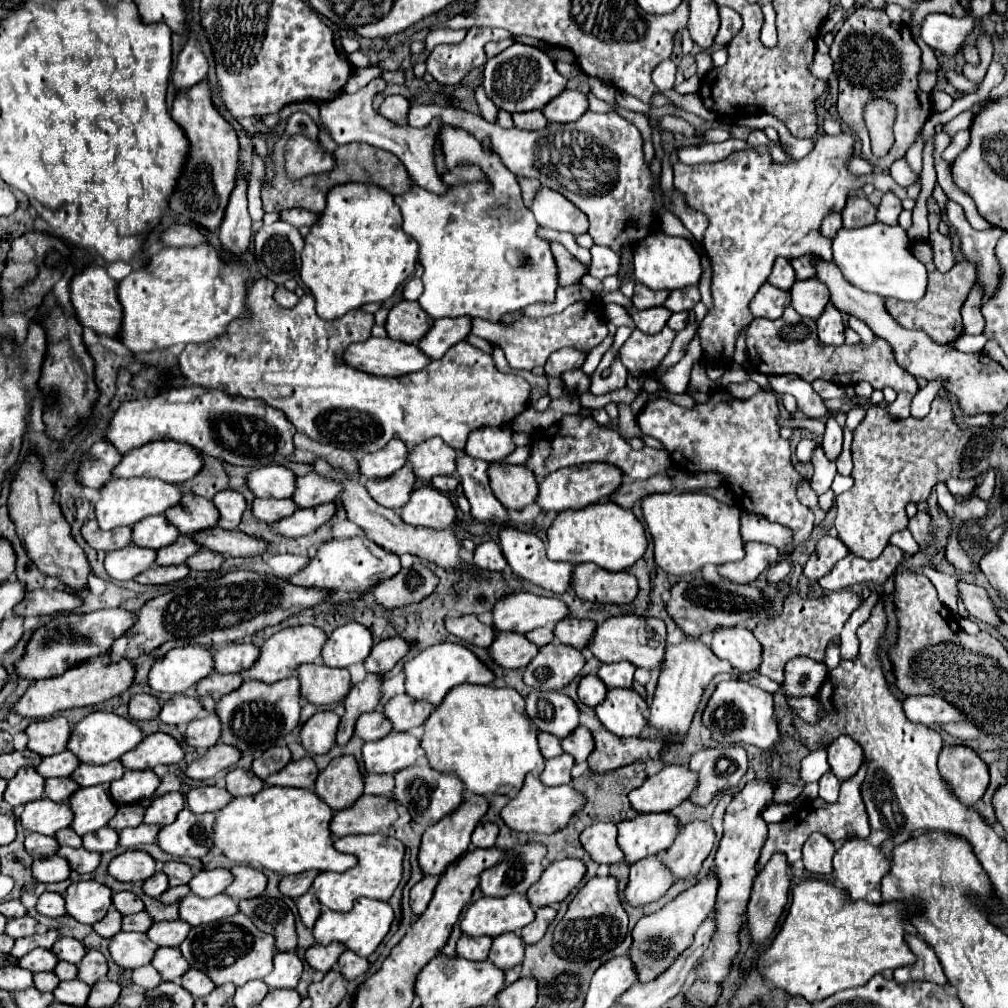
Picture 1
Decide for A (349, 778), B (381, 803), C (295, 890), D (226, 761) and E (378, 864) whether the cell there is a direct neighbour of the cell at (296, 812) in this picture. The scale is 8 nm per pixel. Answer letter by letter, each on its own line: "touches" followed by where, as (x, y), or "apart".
A: touches (323, 800)
B: touches (330, 827)
C: touches (303, 872)
D: apart
E: touches (342, 852)

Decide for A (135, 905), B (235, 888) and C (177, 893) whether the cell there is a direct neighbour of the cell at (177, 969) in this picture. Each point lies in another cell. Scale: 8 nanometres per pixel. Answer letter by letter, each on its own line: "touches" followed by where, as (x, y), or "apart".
A: apart
B: apart
C: apart

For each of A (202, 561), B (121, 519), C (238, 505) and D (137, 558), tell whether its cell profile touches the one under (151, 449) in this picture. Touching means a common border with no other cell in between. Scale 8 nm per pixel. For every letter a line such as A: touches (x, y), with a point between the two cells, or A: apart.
A: apart
B: touches (150, 477)
C: apart
D: apart

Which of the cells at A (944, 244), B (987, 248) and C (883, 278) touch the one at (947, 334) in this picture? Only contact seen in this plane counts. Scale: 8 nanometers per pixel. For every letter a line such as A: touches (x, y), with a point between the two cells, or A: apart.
A: touches (934, 261)
B: touches (973, 265)
C: touches (927, 279)

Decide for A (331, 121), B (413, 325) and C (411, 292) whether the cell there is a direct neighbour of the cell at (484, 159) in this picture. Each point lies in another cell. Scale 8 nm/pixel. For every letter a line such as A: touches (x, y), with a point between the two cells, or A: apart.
A: touches (430, 191)
B: touches (425, 310)
C: touches (422, 291)

